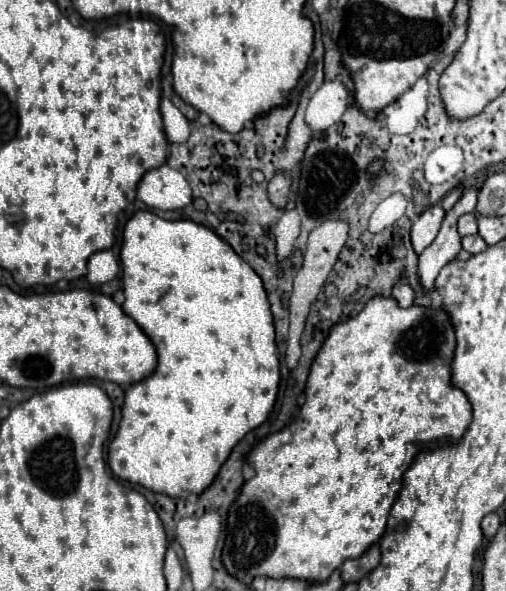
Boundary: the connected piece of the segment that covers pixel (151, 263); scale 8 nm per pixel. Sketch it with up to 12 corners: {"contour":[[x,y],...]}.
{"contour":[[136,212],[124,312],[158,352],[120,480],[212,484],[280,382],[260,276],[212,228]]}

